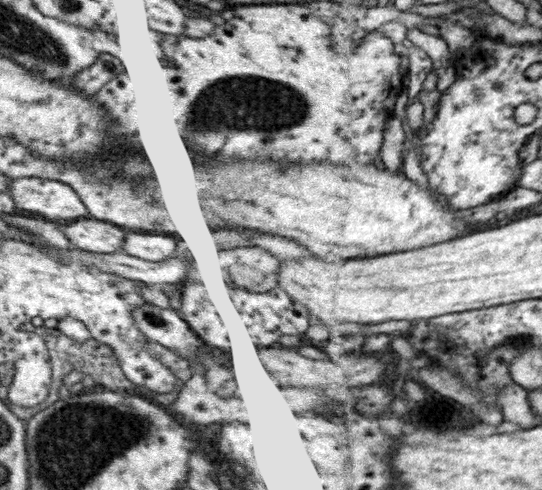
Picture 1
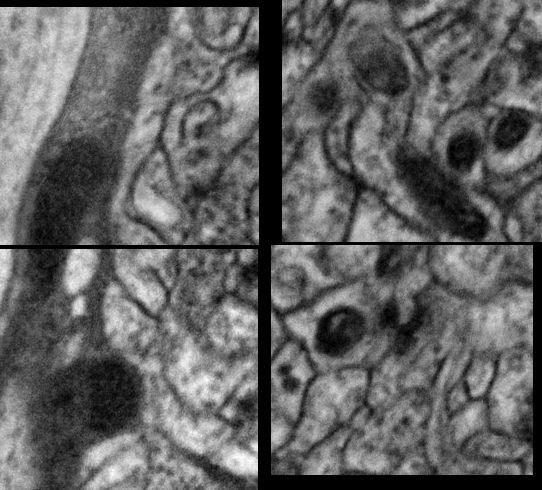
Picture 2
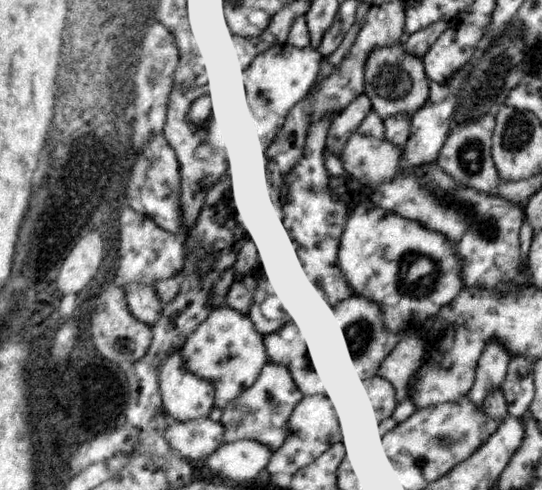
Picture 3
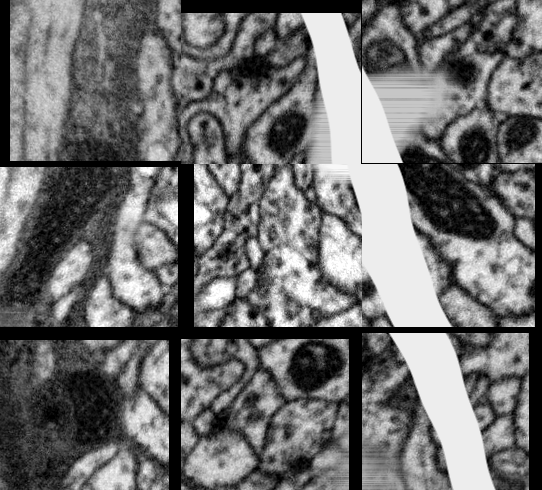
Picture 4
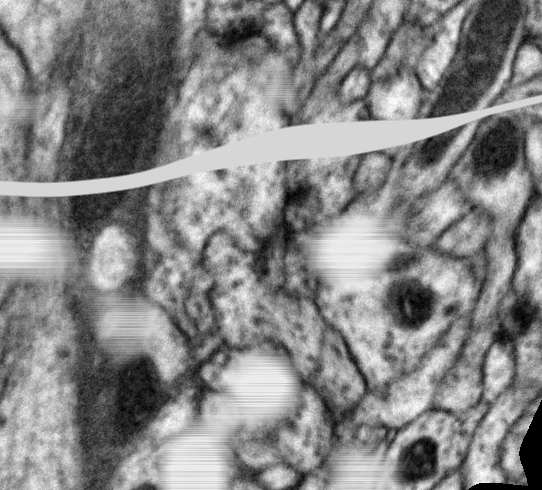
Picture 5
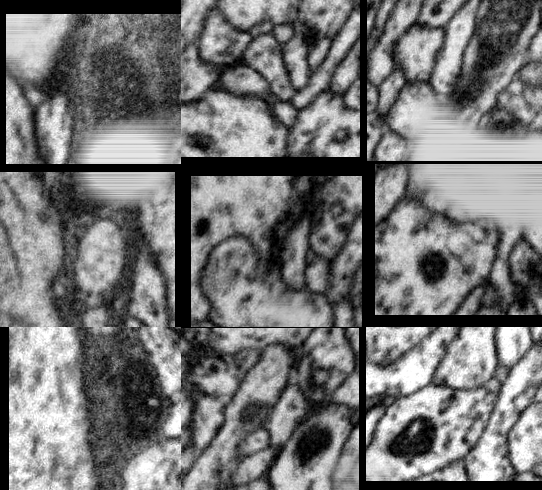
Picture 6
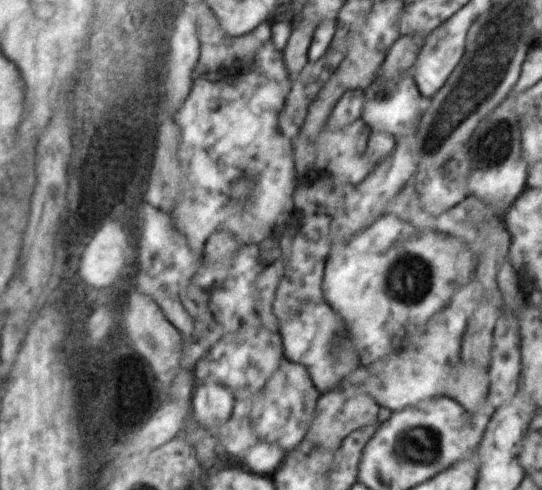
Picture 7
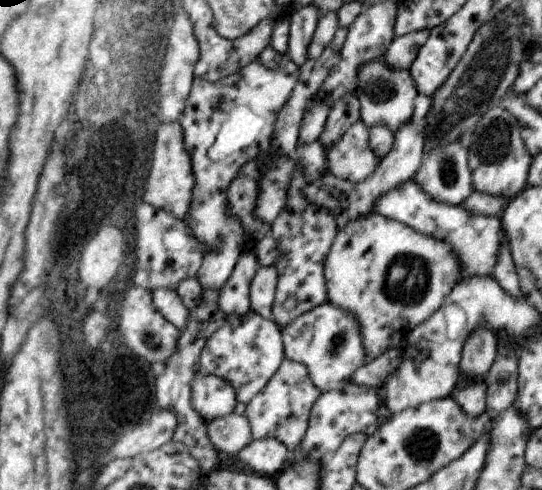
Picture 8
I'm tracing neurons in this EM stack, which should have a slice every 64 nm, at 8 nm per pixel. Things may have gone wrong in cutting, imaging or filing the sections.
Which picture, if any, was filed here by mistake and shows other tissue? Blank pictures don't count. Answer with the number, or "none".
1

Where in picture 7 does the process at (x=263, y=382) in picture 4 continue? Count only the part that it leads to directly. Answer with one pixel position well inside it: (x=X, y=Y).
(x=283, y=416)

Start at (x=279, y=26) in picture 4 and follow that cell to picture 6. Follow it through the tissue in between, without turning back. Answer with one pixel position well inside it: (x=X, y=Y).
(x=298, y=49)

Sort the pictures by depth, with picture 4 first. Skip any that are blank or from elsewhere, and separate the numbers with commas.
4, 2, 3, 8, 7, 5, 6

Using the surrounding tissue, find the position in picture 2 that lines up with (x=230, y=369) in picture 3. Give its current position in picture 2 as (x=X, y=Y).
(x=242, y=365)

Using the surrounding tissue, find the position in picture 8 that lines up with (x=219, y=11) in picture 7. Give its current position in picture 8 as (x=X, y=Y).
(x=219, y=11)

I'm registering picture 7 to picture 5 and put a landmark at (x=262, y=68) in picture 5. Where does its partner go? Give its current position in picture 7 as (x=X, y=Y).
(x=254, y=101)

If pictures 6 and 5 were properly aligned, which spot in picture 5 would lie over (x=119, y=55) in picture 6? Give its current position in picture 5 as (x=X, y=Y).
(x=122, y=13)

